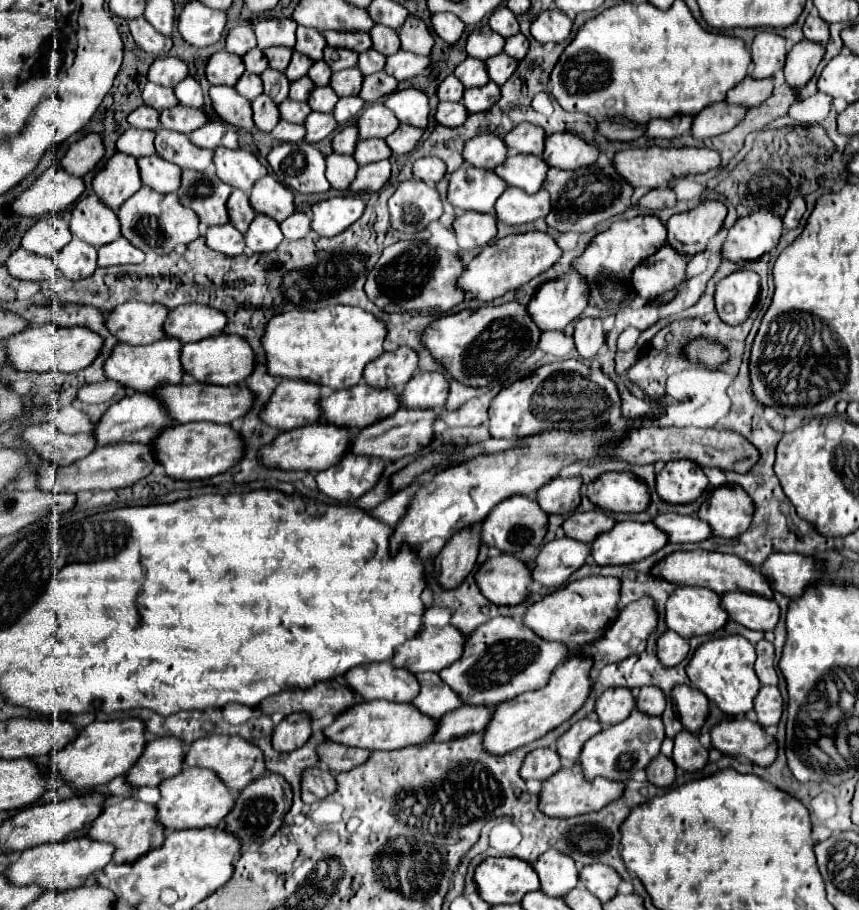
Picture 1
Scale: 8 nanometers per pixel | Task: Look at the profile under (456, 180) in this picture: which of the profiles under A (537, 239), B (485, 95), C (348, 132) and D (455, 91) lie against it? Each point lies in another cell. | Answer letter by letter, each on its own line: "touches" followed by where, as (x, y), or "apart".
A: apart
B: apart
C: apart
D: apart

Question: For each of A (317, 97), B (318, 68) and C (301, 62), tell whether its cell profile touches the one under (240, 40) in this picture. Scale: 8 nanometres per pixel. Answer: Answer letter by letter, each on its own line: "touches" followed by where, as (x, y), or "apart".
A: apart
B: apart
C: apart

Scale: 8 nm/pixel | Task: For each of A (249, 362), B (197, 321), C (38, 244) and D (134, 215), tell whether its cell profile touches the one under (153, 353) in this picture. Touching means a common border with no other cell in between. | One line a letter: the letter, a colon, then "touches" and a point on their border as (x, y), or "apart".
A: touches (180, 362)
B: touches (176, 338)
C: apart
D: apart

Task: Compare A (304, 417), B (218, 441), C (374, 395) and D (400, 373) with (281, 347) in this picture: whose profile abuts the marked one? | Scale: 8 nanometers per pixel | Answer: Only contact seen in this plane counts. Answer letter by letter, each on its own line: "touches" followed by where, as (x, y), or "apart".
A: touches (305, 380)
B: apart
C: touches (342, 389)
D: touches (370, 362)

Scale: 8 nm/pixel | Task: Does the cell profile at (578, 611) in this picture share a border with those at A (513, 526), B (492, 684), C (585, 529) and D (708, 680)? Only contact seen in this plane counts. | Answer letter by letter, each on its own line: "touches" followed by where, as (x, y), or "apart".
A: apart
B: touches (541, 636)
C: apart
D: apart

